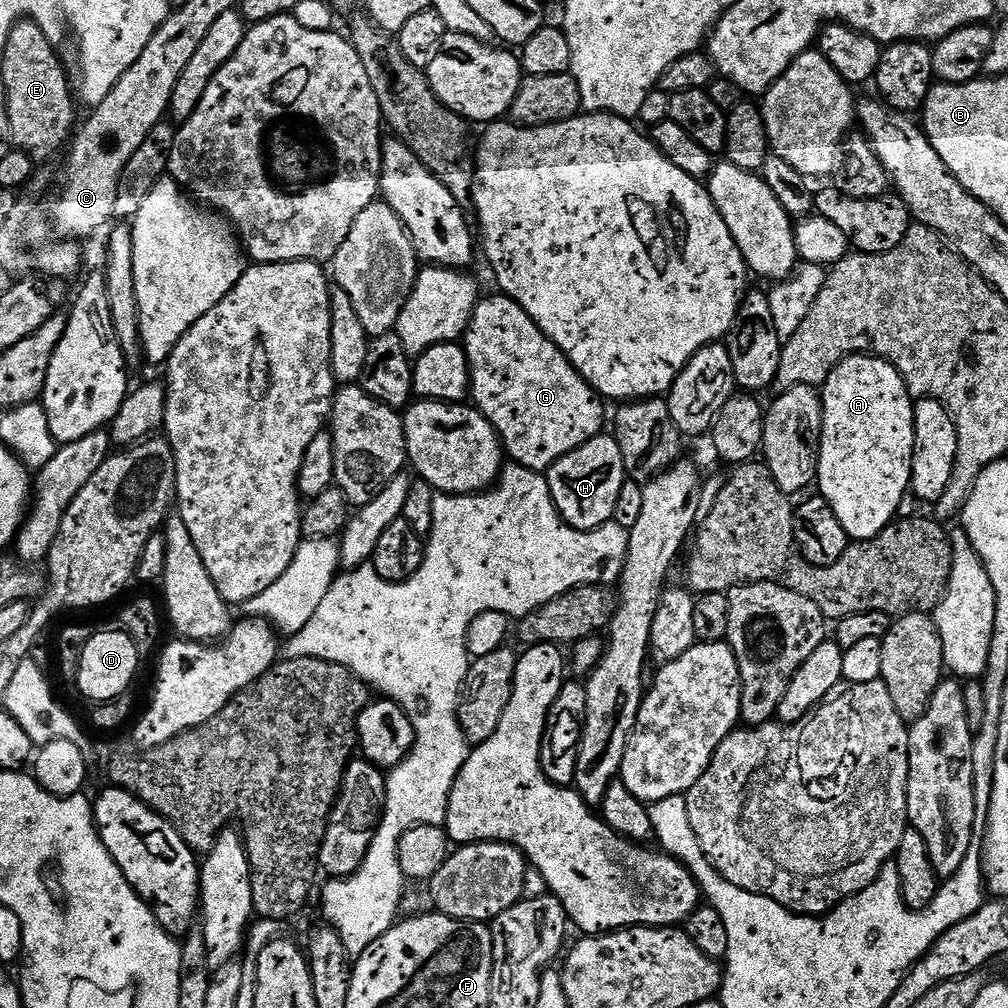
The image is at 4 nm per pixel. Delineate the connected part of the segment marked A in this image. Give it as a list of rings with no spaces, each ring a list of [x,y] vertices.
[[[848,356],[822,386],[824,425],[820,439],[820,465],[816,471],[818,492],[834,510],[849,541],[872,540],[897,519],[900,503],[910,492],[914,454],[914,398],[889,360],[878,356]]]

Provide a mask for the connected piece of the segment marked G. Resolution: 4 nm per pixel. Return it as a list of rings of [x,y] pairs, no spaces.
[[[503,294],[488,296],[477,303],[462,347],[468,355],[470,396],[475,407],[494,426],[501,445],[509,457],[523,468],[547,473],[555,460],[601,435],[605,401],[580,377],[559,346],[539,328],[518,302]]]

